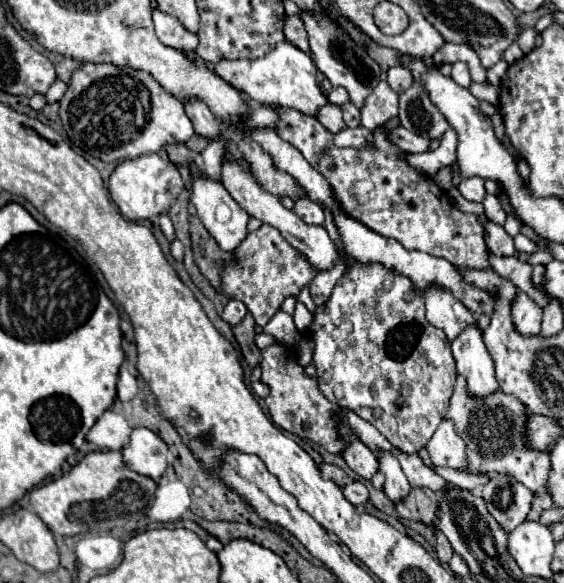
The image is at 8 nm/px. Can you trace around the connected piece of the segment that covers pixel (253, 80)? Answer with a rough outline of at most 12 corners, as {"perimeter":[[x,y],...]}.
{"perimeter":[[287,40],[213,70],[249,98],[317,116],[317,66]]}

